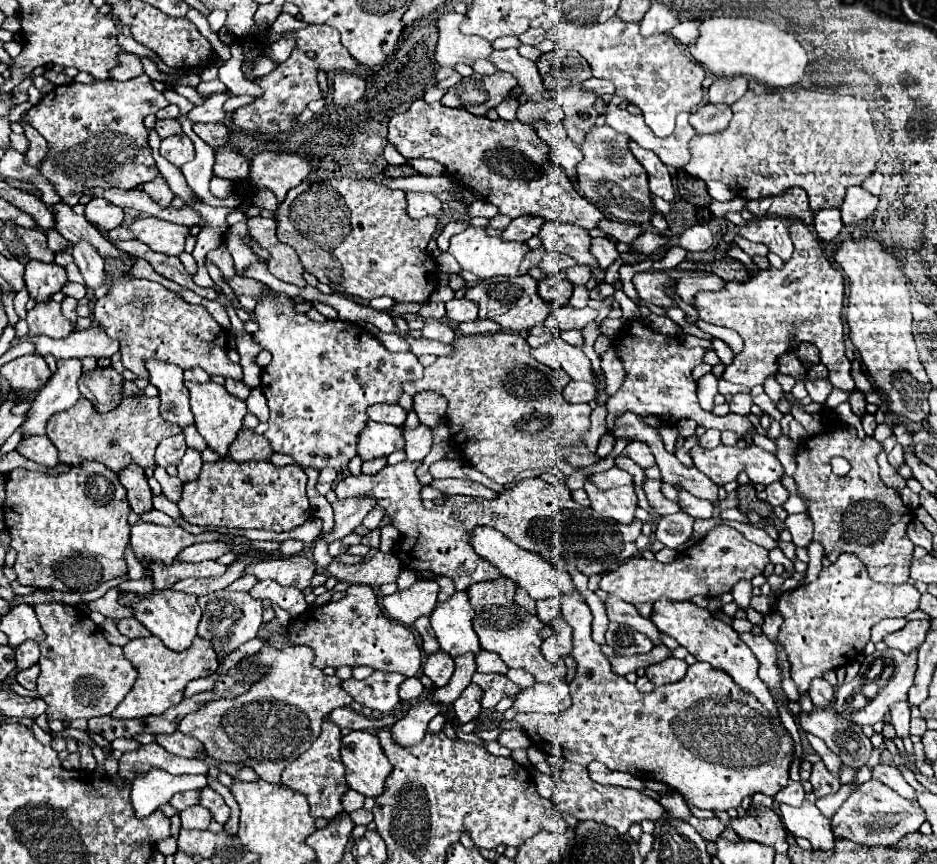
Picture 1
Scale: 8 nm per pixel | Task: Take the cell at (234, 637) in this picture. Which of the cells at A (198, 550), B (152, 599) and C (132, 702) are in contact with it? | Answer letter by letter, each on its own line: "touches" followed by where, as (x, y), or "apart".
A: apart
B: touches (201, 614)
C: touches (210, 645)

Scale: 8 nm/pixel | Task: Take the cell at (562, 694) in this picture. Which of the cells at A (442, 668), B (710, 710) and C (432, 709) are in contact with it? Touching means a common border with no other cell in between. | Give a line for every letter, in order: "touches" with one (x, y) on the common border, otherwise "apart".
A: apart
B: touches (552, 713)
C: apart

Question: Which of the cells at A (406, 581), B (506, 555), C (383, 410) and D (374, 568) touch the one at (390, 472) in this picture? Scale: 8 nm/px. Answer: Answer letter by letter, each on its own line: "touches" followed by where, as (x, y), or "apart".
A: touches (411, 570)
B: touches (505, 537)
C: apart
D: touches (398, 559)

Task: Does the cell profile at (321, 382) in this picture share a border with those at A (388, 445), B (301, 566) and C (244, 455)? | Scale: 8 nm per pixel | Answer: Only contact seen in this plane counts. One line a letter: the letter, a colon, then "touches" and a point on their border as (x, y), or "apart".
A: touches (357, 436)
B: apart
C: touches (269, 443)

